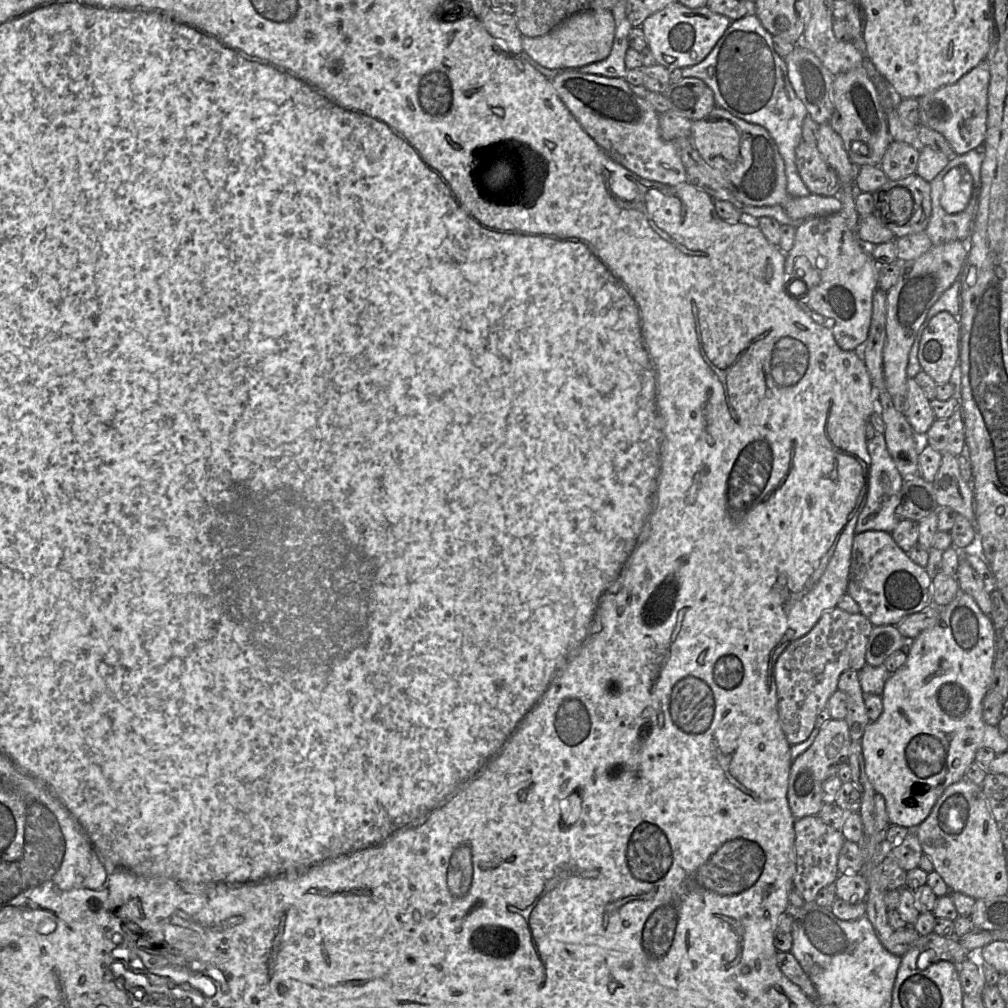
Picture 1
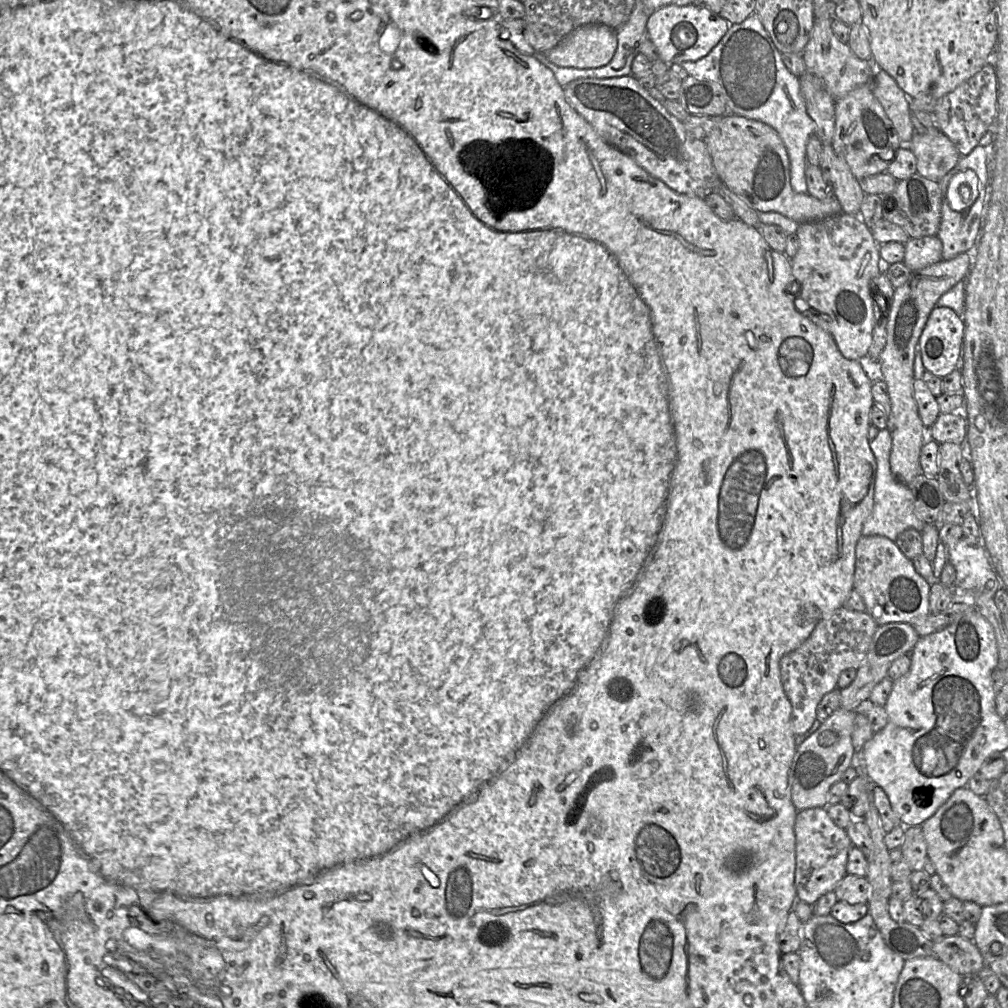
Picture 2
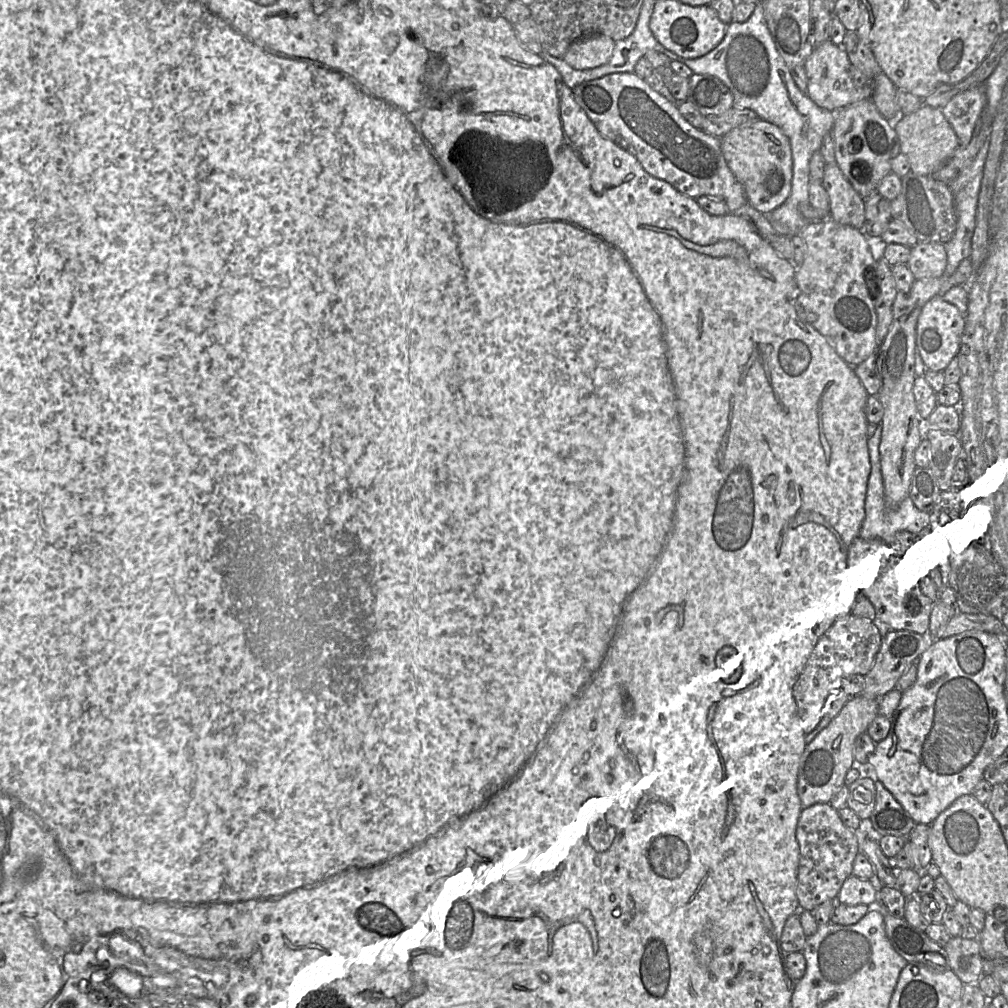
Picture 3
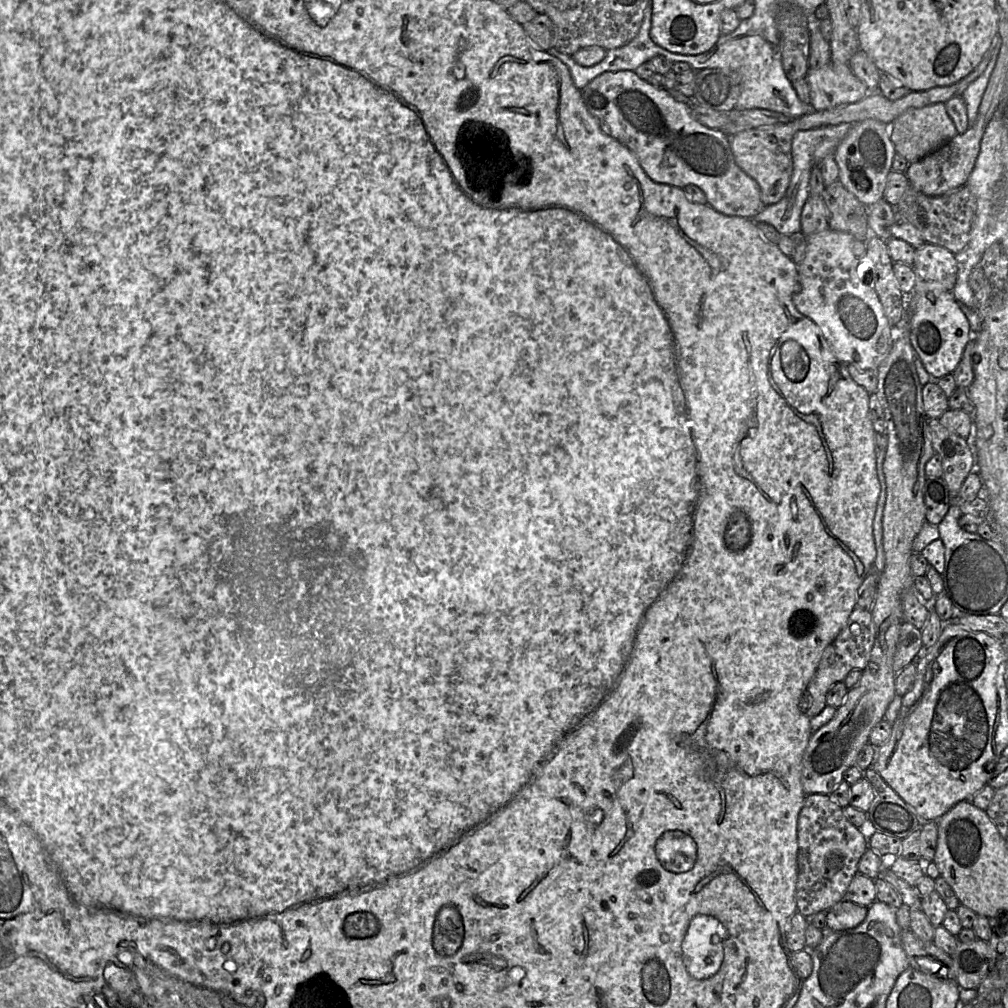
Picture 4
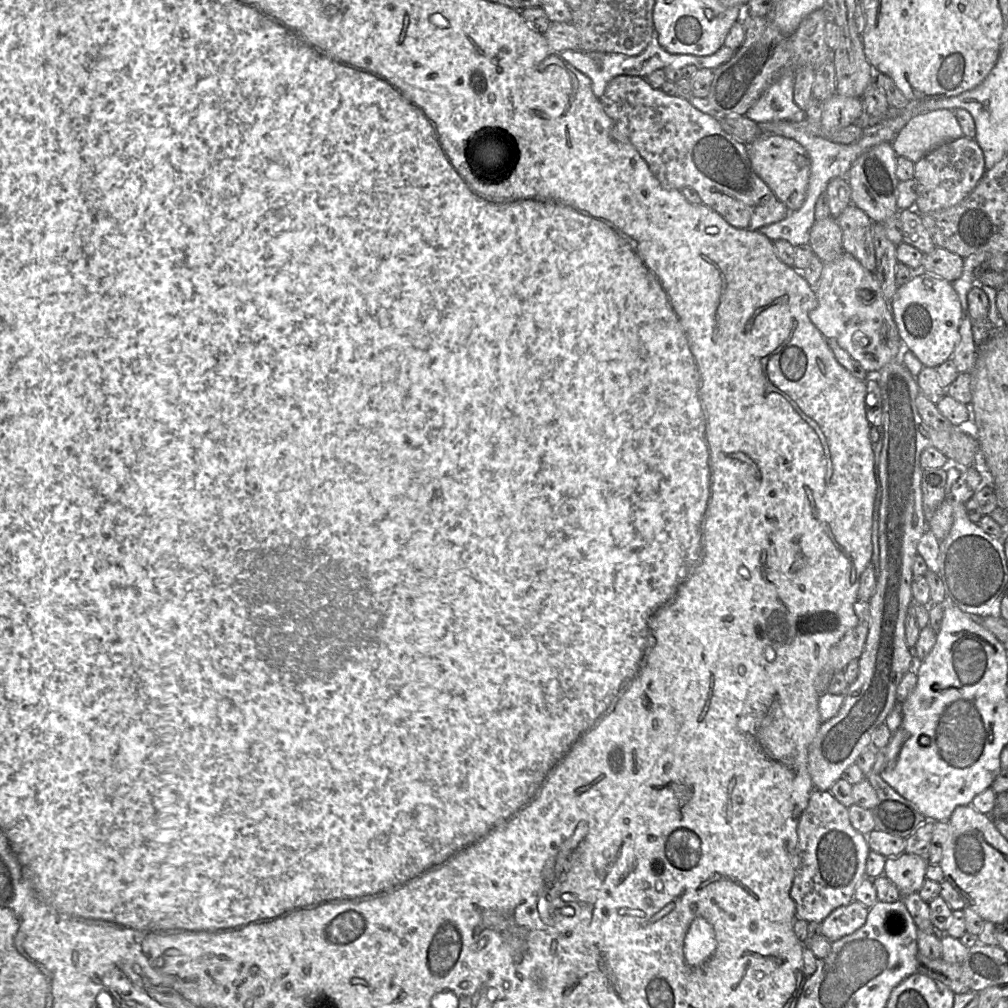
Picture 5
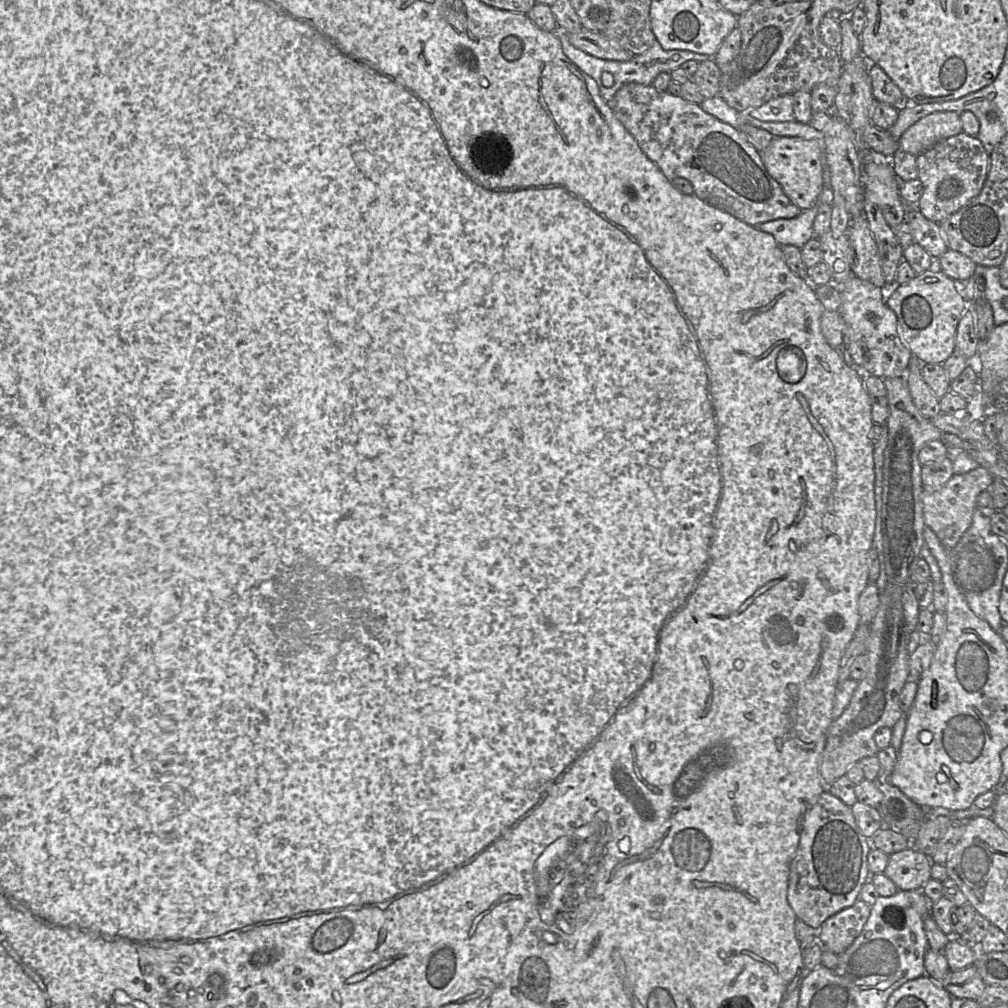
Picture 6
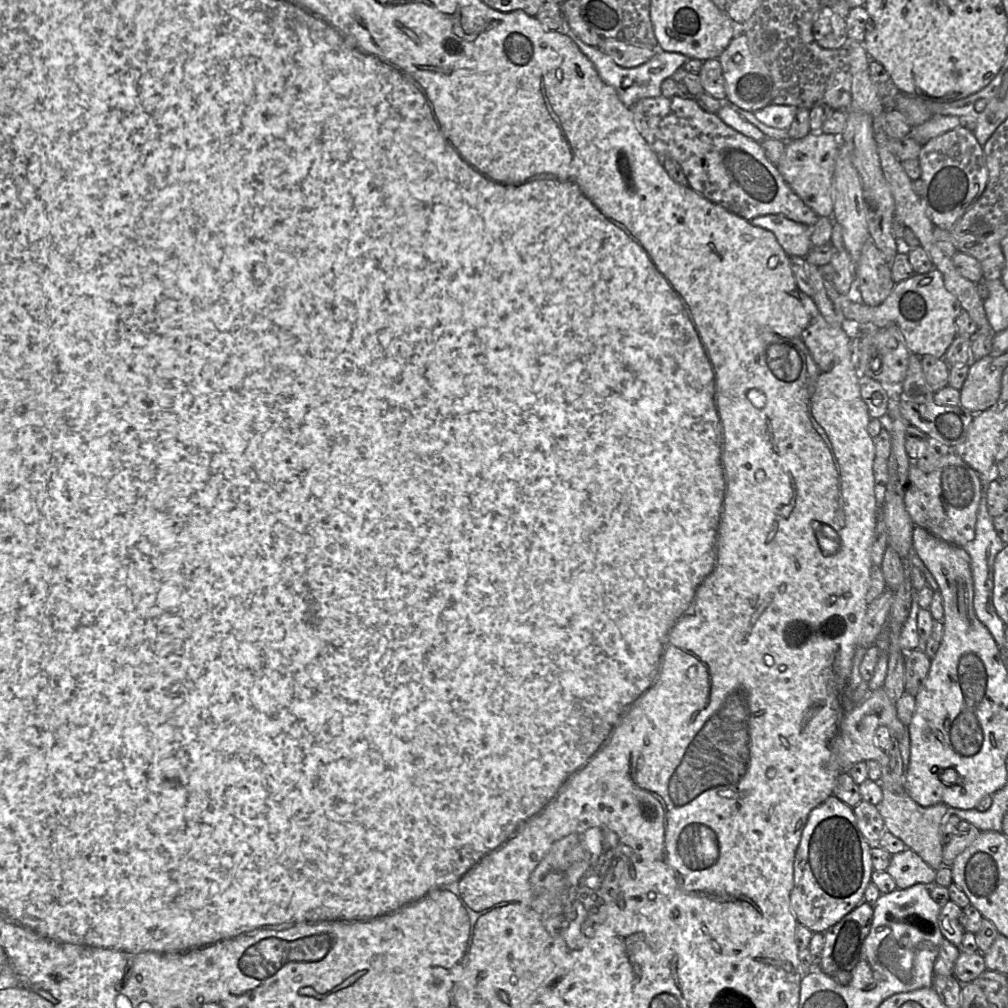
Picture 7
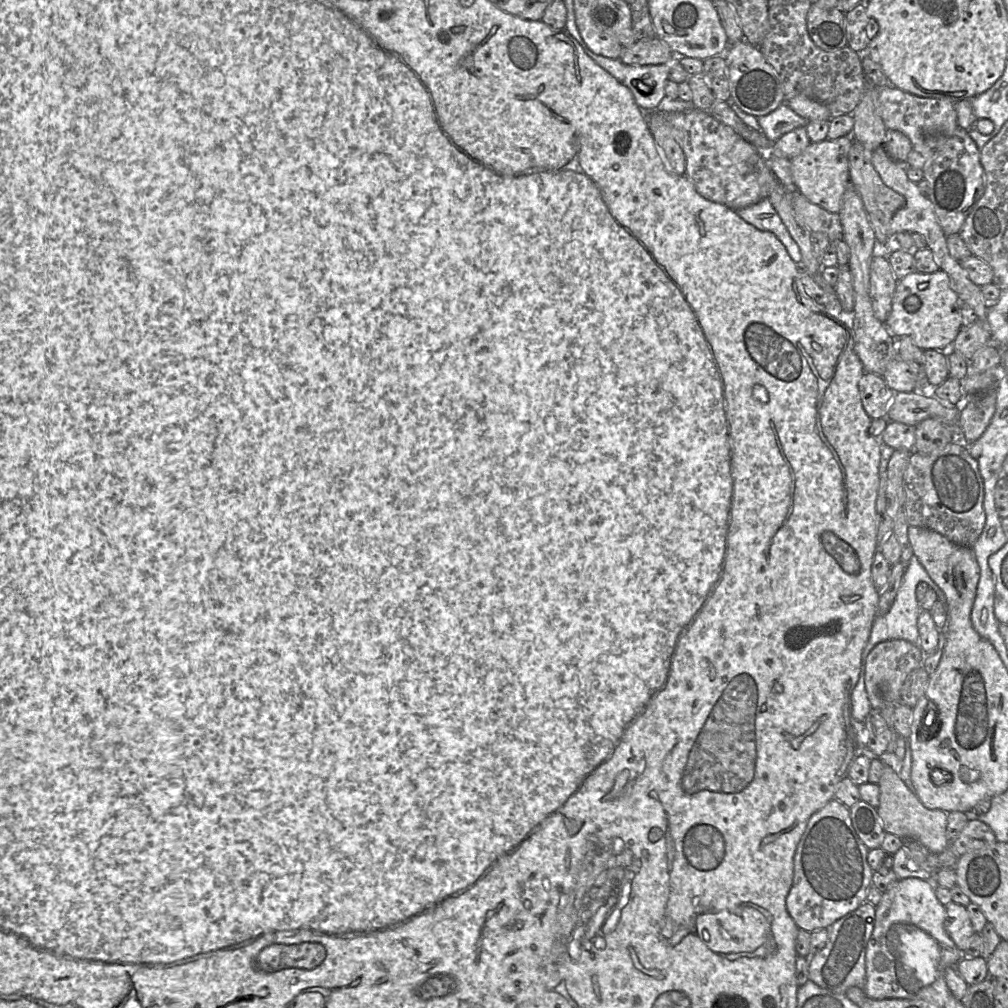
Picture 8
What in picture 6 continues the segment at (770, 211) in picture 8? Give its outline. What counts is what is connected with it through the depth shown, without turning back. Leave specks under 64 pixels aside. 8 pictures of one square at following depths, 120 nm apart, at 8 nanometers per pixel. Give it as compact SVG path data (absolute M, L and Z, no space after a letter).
M825 167L825 190L819 202L810 209L803 210L794 218L779 218L759 224L758 229L771 234L779 245L793 245L801 249L814 237L814 219L819 203L831 203L832 189L829 186L829 171Z

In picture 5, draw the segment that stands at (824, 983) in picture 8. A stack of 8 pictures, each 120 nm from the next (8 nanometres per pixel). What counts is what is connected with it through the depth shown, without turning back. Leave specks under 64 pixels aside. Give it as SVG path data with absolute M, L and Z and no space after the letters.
M856 900L838 907L821 922L821 934L830 942L852 934L864 925L869 909Z

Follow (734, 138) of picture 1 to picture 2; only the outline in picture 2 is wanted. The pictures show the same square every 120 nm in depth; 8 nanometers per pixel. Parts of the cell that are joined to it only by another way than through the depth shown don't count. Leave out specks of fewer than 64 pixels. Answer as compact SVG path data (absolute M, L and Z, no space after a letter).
M727 113L703 140L720 180L757 212L778 212L798 223L843 213L834 196L820 200L792 189L788 152L778 133L769 125Z

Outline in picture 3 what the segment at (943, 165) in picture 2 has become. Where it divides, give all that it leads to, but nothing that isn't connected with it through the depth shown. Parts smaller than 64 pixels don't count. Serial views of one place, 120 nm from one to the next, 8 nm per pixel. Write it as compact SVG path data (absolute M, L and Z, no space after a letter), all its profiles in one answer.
M927 104L911 114L901 115L894 122L894 129L900 142L900 152L907 156L911 171L918 175L936 172L960 146L959 139L941 108Z

